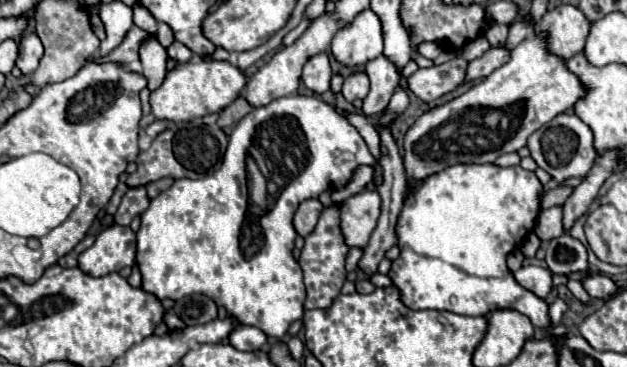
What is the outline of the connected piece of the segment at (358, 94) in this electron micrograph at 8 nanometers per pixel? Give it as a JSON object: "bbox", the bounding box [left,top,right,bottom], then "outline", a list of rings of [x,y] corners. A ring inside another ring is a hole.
{"bbox":[343,71,369,101],"outline":[[[363,71],[351,73],[345,83],[343,83],[343,97],[347,101],[355,101],[355,99],[365,99],[365,95],[369,93],[369,77]]]}

